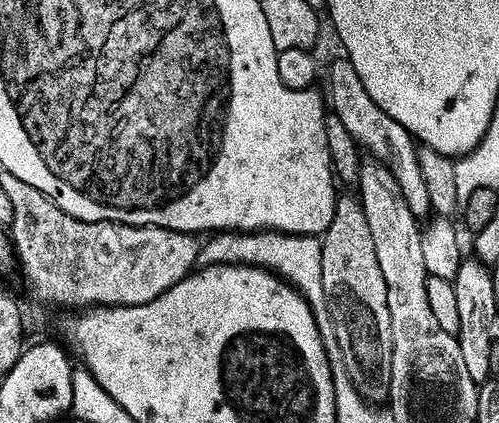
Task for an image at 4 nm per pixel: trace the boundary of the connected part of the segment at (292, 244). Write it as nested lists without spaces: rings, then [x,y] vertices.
[[[216,231],[207,242],[201,244],[200,253],[196,256],[196,265],[254,265],[263,267],[287,281],[289,285],[299,289],[300,294],[313,307],[319,307],[326,301],[322,287],[322,251],[320,250],[321,238],[316,235],[303,233],[281,233],[279,231]]]

